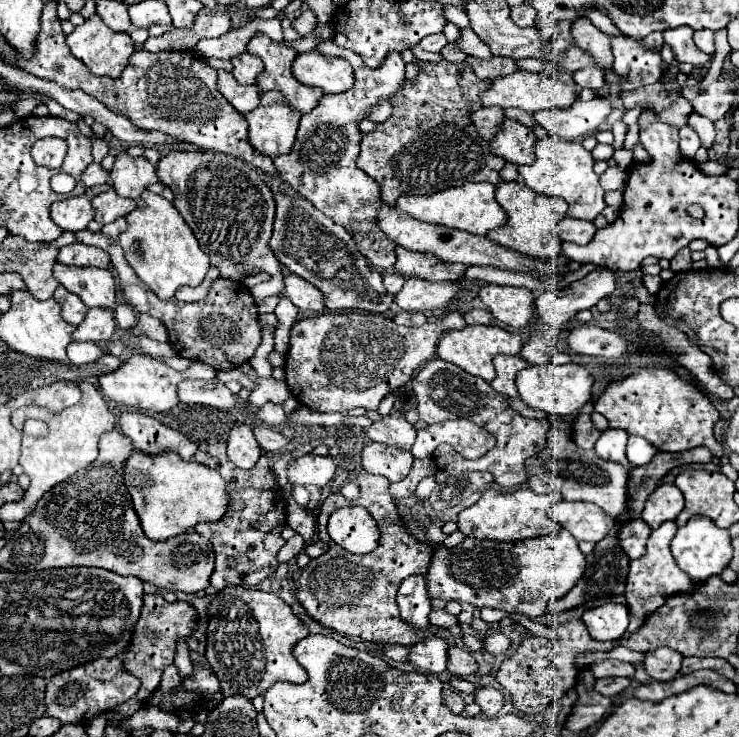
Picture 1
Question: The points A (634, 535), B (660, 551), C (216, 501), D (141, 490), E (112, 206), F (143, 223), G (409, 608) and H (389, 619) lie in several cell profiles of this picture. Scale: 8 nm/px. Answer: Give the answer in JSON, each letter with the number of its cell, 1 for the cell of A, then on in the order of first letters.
{"A":1,"B":2,"C":3,"D":3,"E":4,"F":5,"G":6,"H":7}

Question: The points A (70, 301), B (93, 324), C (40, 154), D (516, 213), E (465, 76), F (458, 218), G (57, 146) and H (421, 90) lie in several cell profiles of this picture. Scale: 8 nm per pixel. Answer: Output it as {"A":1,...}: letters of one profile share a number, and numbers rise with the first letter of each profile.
{"A":1,"B":2,"C":3,"D":4,"E":5,"F":6,"G":3,"H":5}

